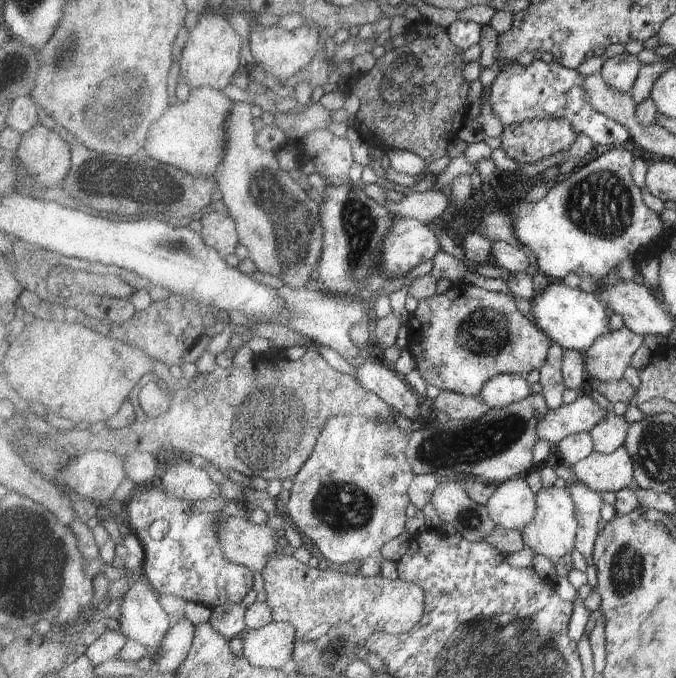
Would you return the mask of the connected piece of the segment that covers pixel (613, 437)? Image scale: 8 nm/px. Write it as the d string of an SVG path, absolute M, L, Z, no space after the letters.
M611 413L605 420L590 432L599 453L613 453L625 446L630 425L623 416Z

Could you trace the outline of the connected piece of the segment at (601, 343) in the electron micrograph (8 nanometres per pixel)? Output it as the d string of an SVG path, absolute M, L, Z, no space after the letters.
M626 326L602 335L585 354L590 379L602 382L621 380L631 366L631 356L643 346L643 340L642 335Z

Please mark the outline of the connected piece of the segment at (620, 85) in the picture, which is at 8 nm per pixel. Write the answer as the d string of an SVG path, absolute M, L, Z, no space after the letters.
M626 51L614 58L607 59L600 74L609 87L618 92L631 92L644 65L639 61L637 53Z

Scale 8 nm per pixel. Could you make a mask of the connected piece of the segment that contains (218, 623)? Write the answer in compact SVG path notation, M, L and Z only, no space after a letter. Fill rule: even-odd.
M228 603L216 607L210 612L210 624L225 638L242 636L248 628L246 624L245 604Z

